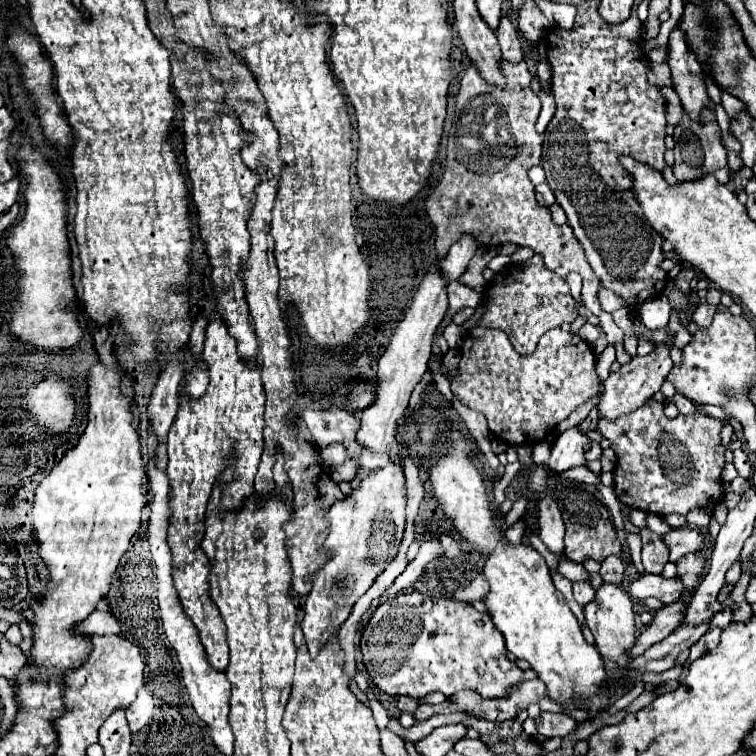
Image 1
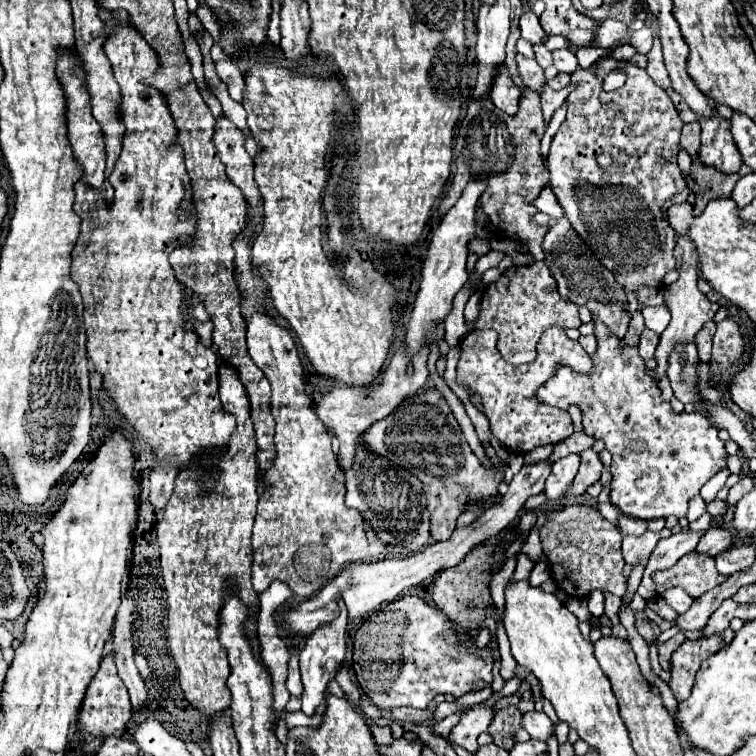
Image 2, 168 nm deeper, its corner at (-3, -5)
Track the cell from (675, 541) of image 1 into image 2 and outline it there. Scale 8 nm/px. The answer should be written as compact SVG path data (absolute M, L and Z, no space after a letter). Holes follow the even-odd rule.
M710 528L698 542L696 552L698 554L708 554L708 556L716 556L720 552L724 552L726 548L730 548L734 544L736 536L726 530L726 528Z

